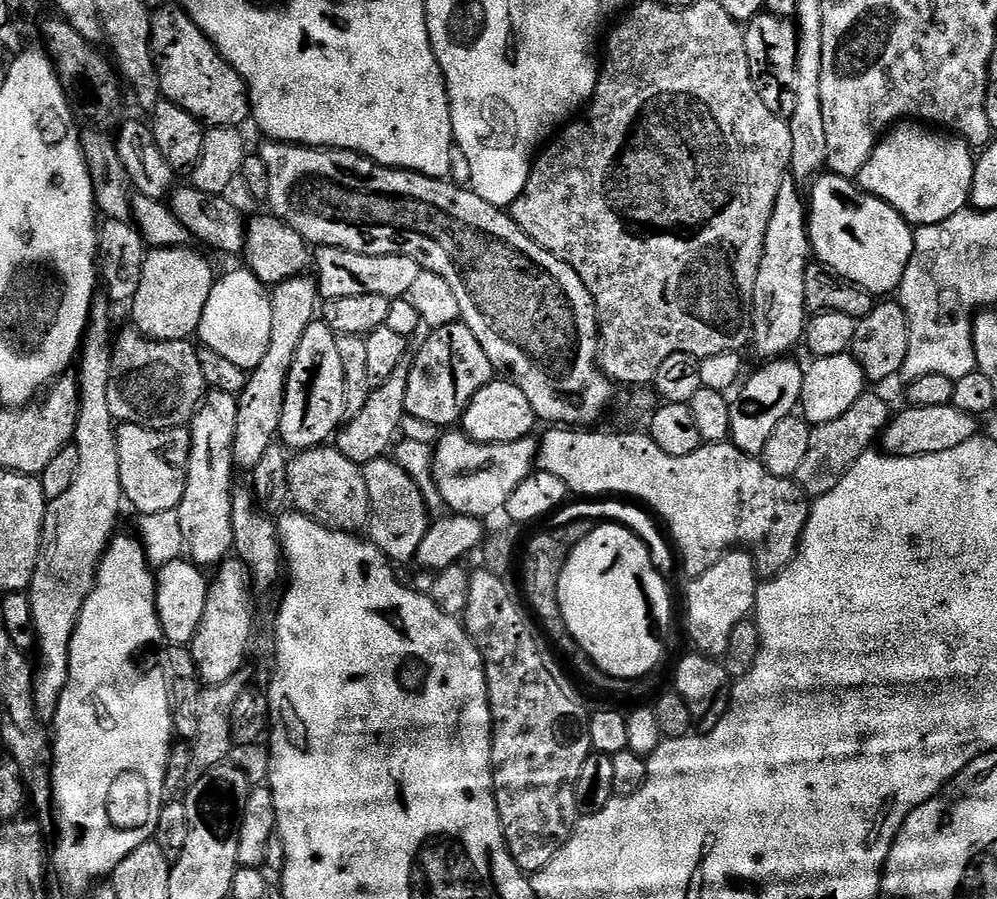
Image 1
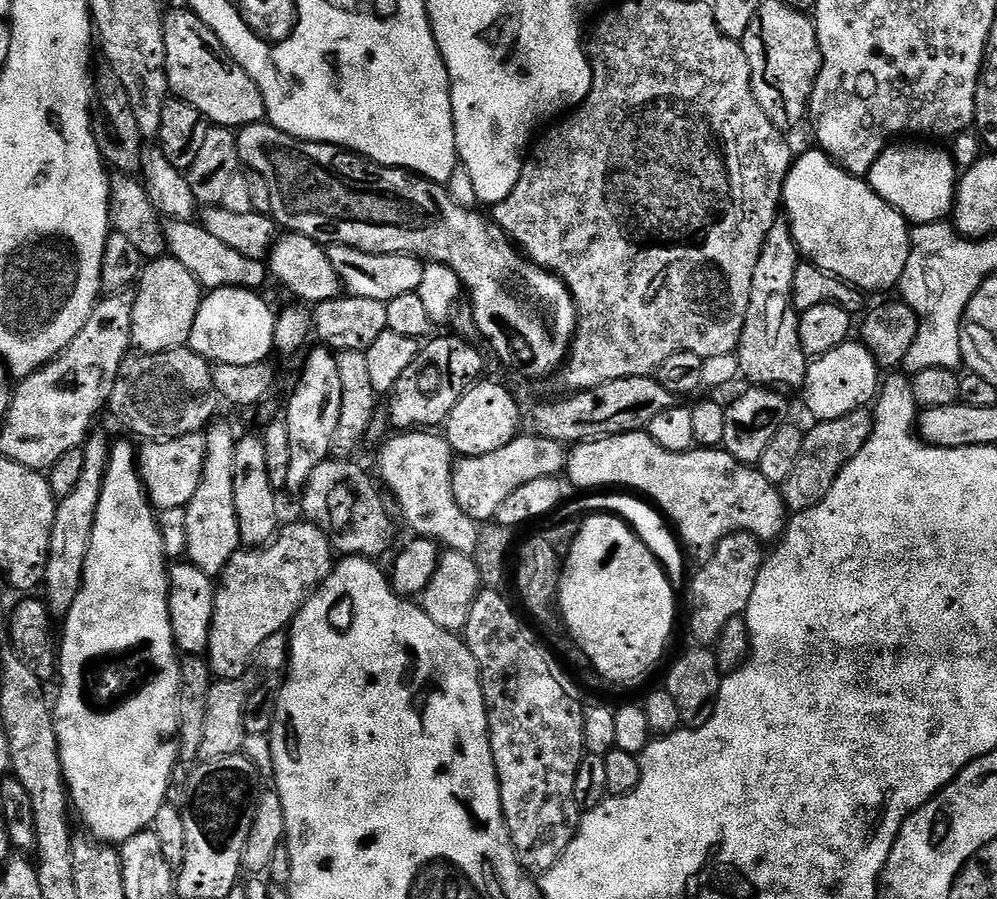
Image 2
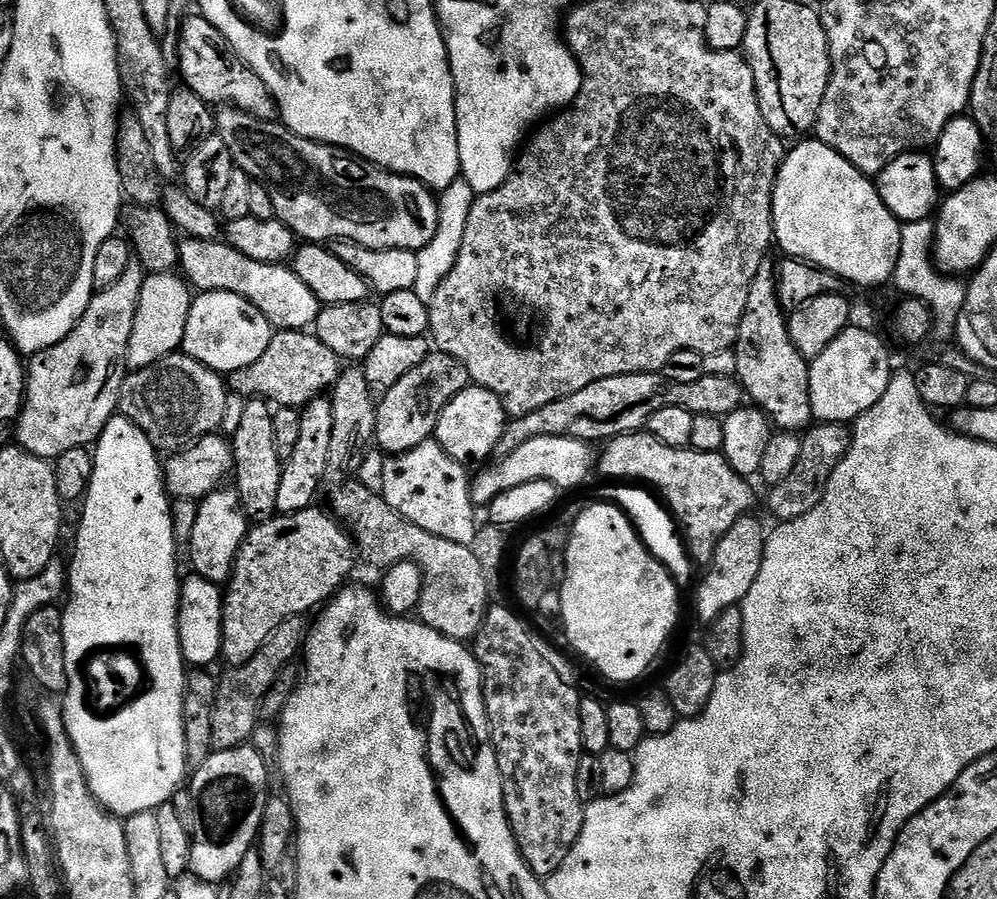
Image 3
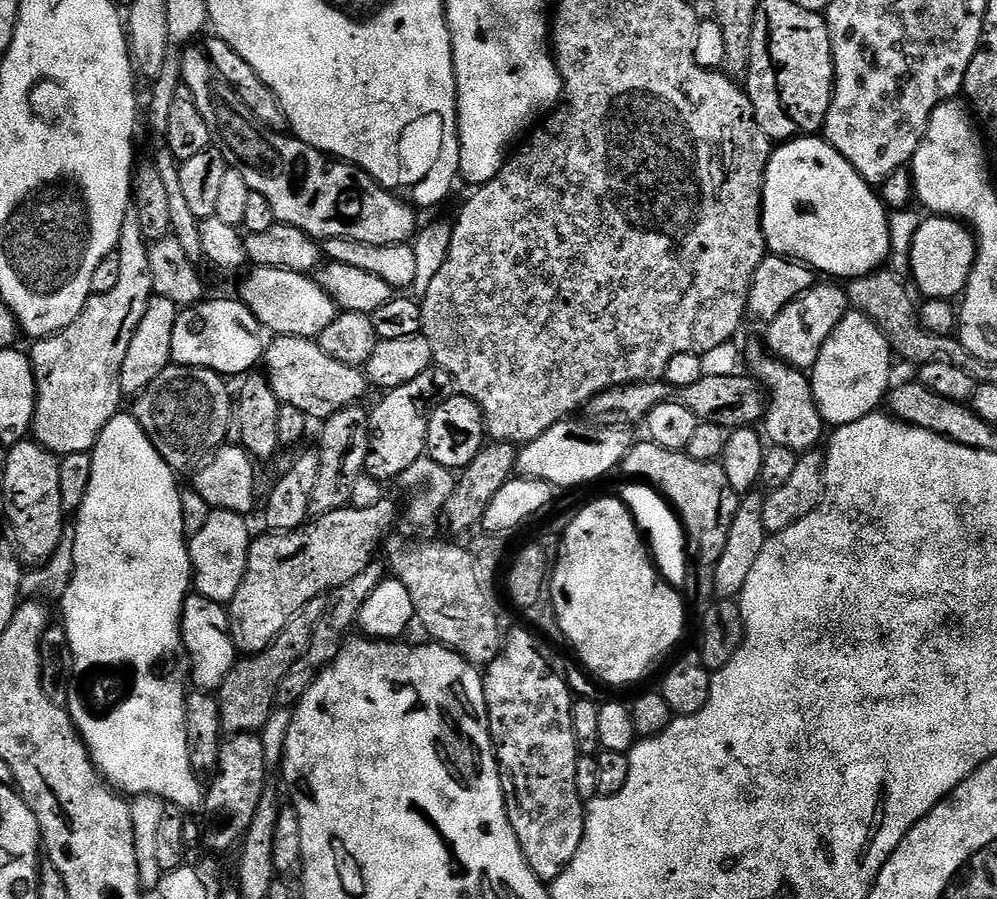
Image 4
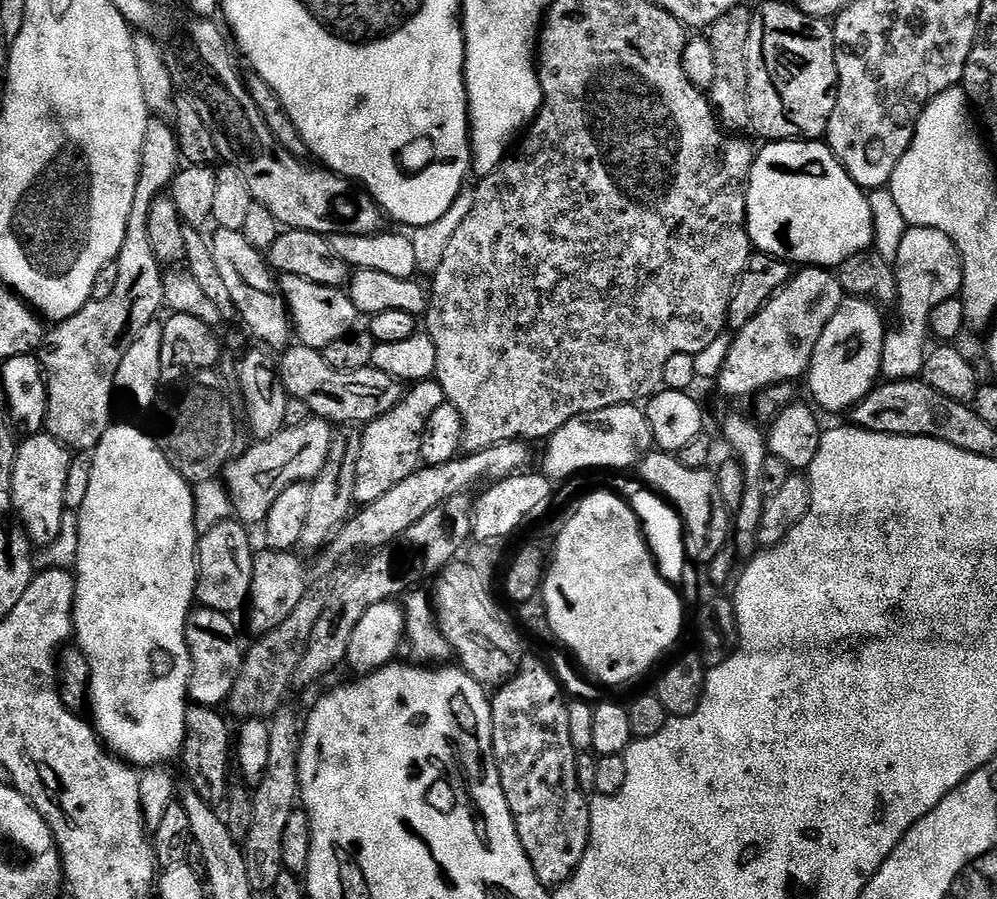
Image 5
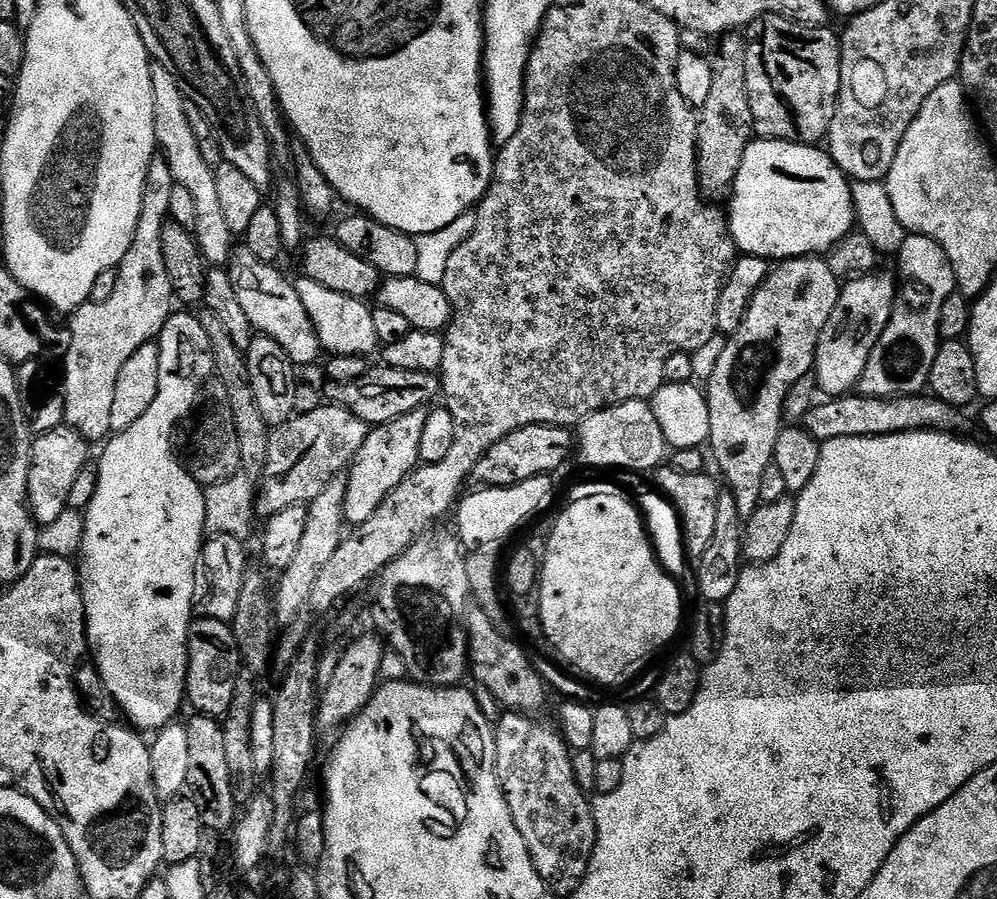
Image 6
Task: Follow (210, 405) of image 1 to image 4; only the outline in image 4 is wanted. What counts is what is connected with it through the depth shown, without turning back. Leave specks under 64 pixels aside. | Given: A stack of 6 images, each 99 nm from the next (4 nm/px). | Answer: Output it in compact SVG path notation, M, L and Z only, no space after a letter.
M221 508L209 511L206 518L206 526L198 530L188 540L188 553L192 559L192 570L194 573L194 592L197 596L210 598L210 602L218 602L222 605L232 603L234 594L238 594L238 586L242 586L242 578L246 578L246 562L248 561L248 551L254 539L254 532L248 529L248 524L243 515L239 512L222 510Z

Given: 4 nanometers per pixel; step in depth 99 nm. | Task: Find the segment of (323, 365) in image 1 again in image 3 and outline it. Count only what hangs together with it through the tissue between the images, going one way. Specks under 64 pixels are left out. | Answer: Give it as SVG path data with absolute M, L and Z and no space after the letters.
M328 398L312 400L300 412L301 425L299 427L298 444L294 448L294 454L288 460L283 461L284 473L282 482L278 482L277 513L289 516L295 512L301 512L313 507L317 503L316 495L324 484L326 474L326 462L330 458L330 437L334 435L334 414L332 413L332 401Z

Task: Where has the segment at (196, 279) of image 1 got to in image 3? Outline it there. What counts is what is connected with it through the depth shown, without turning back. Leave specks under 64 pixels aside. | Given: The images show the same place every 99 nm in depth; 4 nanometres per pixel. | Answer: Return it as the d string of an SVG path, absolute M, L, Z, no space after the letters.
M153 272L145 275L138 310L134 314L134 330L126 350L128 368L145 368L162 358L181 351L186 334L186 318L190 318L193 289L187 279L176 272Z

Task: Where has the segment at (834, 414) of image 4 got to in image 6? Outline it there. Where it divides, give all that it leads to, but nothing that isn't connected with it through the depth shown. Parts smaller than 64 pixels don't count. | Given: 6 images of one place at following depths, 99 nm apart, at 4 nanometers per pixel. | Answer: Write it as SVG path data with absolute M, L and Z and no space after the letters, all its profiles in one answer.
M883 270L847 281L841 287L834 314L830 314L830 322L826 322L816 347L814 379L825 397L849 395L859 385L870 350L874 350L882 330L886 330L886 322L890 322L897 287L897 281L893 277L891 280Z

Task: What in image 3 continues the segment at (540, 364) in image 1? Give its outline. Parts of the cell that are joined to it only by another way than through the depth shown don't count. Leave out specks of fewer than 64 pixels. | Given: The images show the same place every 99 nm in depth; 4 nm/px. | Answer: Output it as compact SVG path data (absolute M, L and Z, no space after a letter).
M221 107L215 113L215 117L215 135L220 136L222 142L226 142L226 150L230 150L233 165L242 169L253 182L266 186L270 199L274 202L276 219L282 221L286 226L290 226L290 230L296 233L301 241L335 242L338 240L352 240L355 244L361 244L370 250L394 250L397 248L398 250L410 250L417 253L421 248L425 248L436 236L436 231L440 225L440 205L433 189L428 188L421 180L414 180L411 176L397 176L396 173L388 172L385 168L378 167L377 164L371 164L369 160L361 160L353 152L349 152L347 148L334 148L330 144L319 144L316 140L307 140L285 128L283 123L259 120L237 108Z

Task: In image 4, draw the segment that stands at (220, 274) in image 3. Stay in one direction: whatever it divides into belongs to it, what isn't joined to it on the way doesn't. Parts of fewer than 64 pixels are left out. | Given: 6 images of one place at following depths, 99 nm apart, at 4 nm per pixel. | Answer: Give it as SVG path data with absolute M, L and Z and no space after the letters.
M253 267L251 271L252 273L245 278L244 285L241 286L238 296L258 318L260 325L265 329L268 327L272 334L276 336L319 338L322 330L326 330L326 326L330 326L330 322L334 322L334 318L338 315L335 302L321 290L320 285L316 283L311 275L294 273L281 268Z

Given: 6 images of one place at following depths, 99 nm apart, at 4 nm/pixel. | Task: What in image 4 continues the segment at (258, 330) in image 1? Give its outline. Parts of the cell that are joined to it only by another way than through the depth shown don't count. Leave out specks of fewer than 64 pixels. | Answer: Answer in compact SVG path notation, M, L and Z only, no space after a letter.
M205 299L199 304L185 307L177 315L172 343L172 363L195 368L213 368L225 378L243 377L261 363L266 347L256 331L261 327L258 318L243 300Z

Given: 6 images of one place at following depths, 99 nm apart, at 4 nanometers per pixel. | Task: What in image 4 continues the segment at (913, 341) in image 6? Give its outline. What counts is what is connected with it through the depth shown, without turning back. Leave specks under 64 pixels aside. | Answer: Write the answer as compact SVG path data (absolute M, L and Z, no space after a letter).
M929 215L920 220L910 246L908 268L915 291L930 300L952 300L968 287L968 279L976 261L976 237L969 225L950 216Z

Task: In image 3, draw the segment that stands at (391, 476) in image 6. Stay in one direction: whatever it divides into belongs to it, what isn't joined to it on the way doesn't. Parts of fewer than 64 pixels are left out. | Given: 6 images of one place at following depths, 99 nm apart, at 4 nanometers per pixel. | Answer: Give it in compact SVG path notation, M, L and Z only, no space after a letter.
M429 351L422 366L410 370L406 378L400 379L395 386L390 386L379 397L376 405L375 447L380 447L388 456L396 456L433 439L436 420L446 406L446 402L450 402L454 394L469 387L469 384L462 362L447 356L444 352Z

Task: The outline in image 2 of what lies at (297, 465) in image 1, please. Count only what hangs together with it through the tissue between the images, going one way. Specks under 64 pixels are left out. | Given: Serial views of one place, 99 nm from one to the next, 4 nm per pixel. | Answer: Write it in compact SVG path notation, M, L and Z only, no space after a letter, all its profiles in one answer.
M324 460L314 474L310 474L308 485L304 488L304 512L311 523L316 524L331 538L332 547L344 556L366 556L380 558L380 555L392 544L392 516L380 497L377 481L367 476L352 460Z

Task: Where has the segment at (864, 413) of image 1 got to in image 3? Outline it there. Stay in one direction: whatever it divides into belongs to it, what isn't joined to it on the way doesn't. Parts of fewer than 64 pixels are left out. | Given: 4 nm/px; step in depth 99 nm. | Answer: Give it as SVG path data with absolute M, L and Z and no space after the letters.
M817 423L809 427L807 431L800 436L802 442L802 451L798 462L783 482L771 485L768 491L768 508L777 517L777 521L783 522L802 518L802 514L810 514L818 502L822 502L822 494L826 494L828 480L834 474L838 462L850 450L852 445L852 433L848 424L825 424Z

